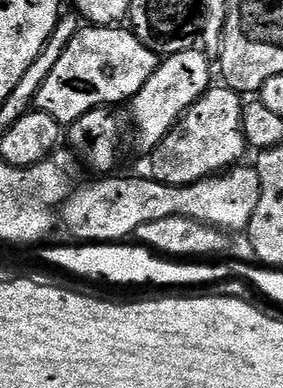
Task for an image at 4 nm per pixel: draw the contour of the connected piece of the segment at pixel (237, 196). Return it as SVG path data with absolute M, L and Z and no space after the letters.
M233 166L227 172L205 176L203 180L186 186L166 186L151 178L143 180L142 177L136 176L131 180L128 176L108 174L103 178L96 178L93 184L84 184L81 188L73 187L69 191L62 205L62 224L77 236L77 241L90 244L115 244L127 241L135 237L137 230L146 222L158 222L171 216L189 216L192 220L199 220L203 224L210 224L229 233L230 231L243 233L258 210L260 197L260 179L255 167L244 167Z

